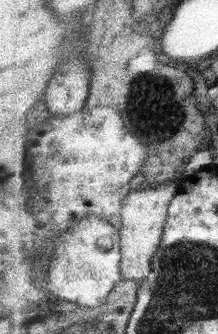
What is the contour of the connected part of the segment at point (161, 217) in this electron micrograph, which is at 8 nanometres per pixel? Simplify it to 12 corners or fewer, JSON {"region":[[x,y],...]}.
{"region":[[178,186],[122,201],[123,279],[142,282]]}

